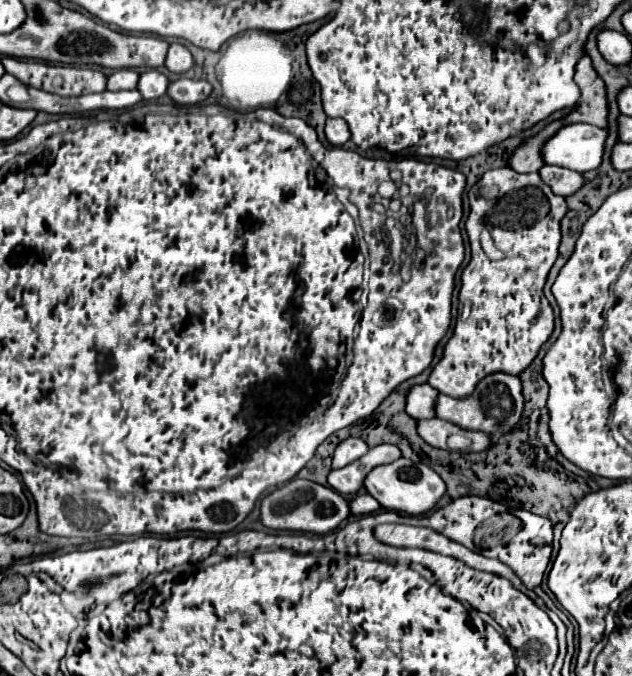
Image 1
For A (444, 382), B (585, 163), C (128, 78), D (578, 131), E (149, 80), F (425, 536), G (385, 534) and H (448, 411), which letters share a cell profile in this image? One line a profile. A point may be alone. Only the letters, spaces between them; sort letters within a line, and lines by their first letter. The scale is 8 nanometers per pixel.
A
B D
C
E
F G
H

